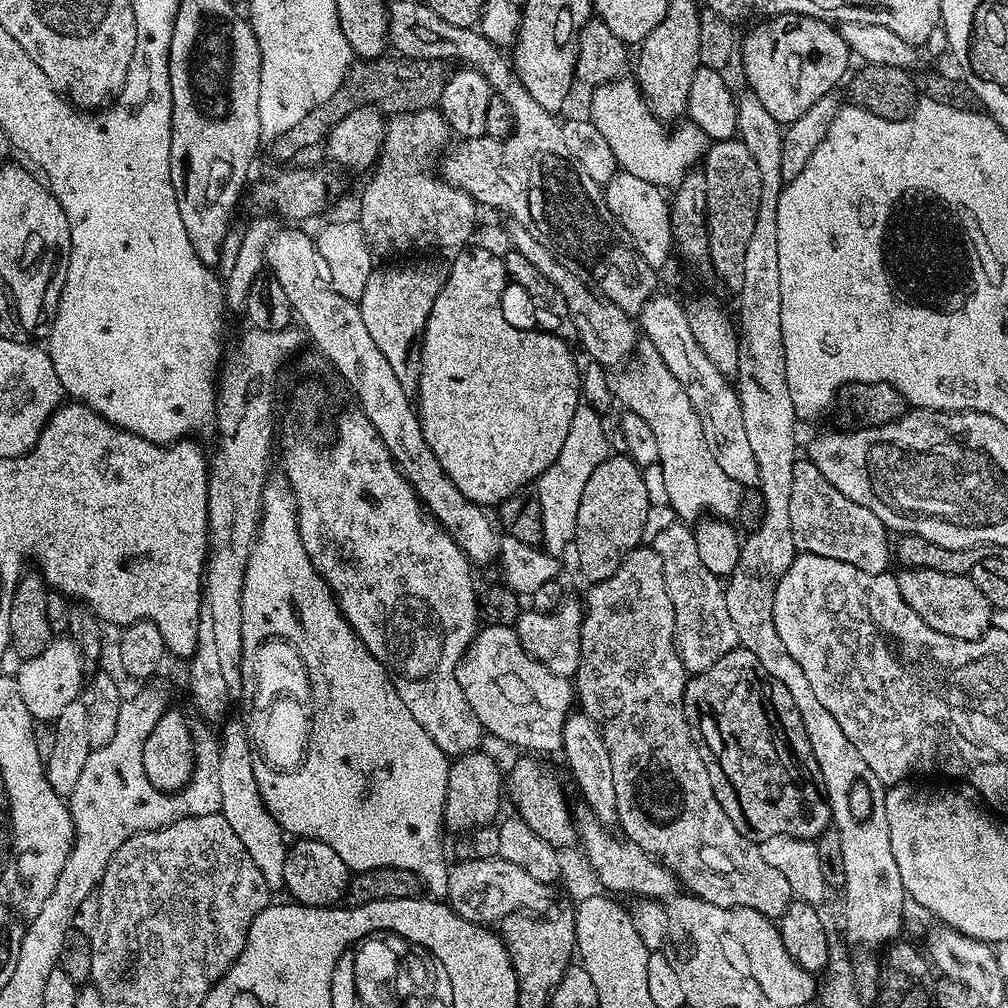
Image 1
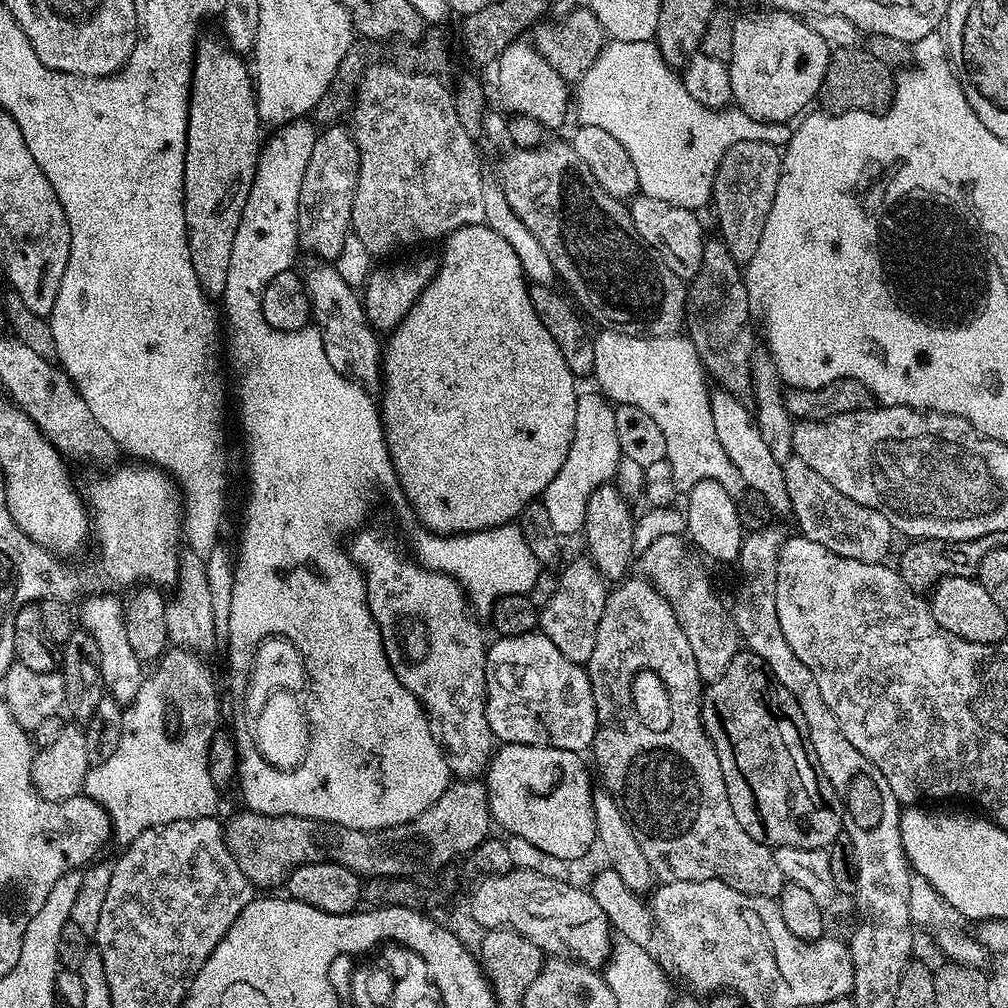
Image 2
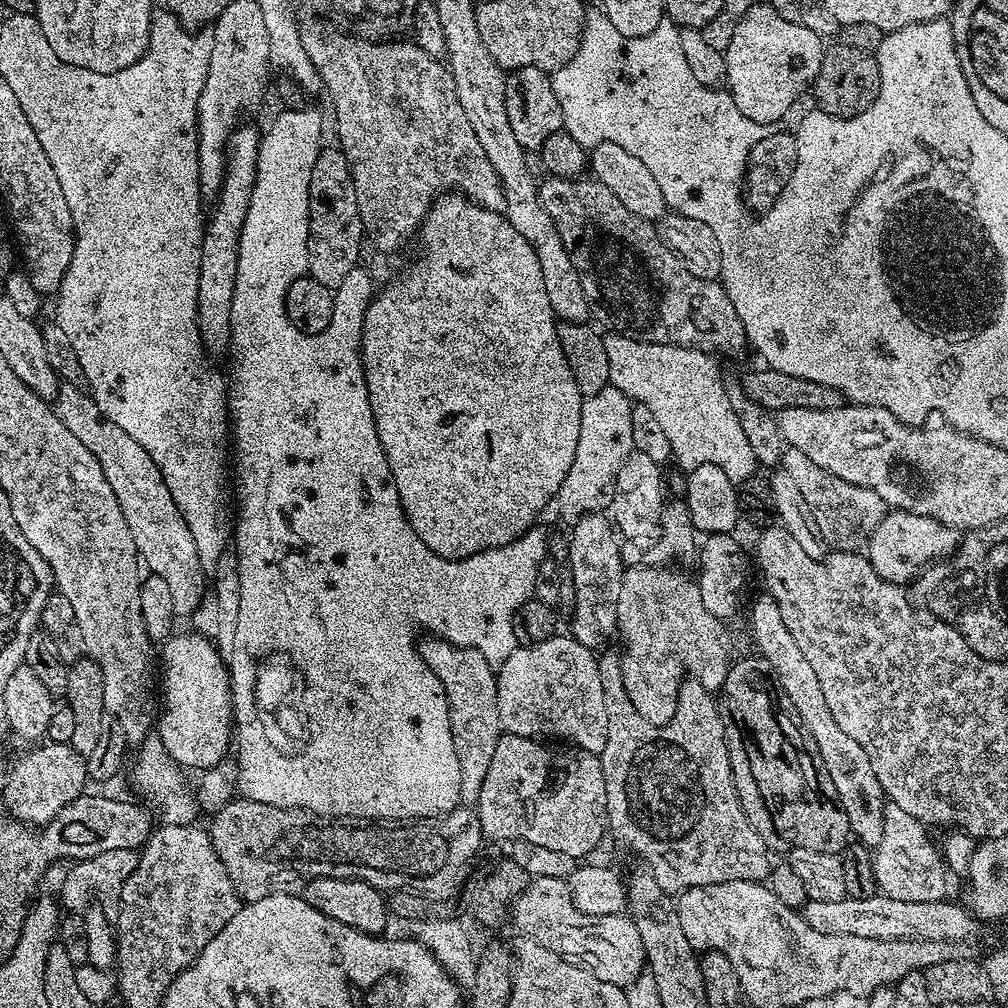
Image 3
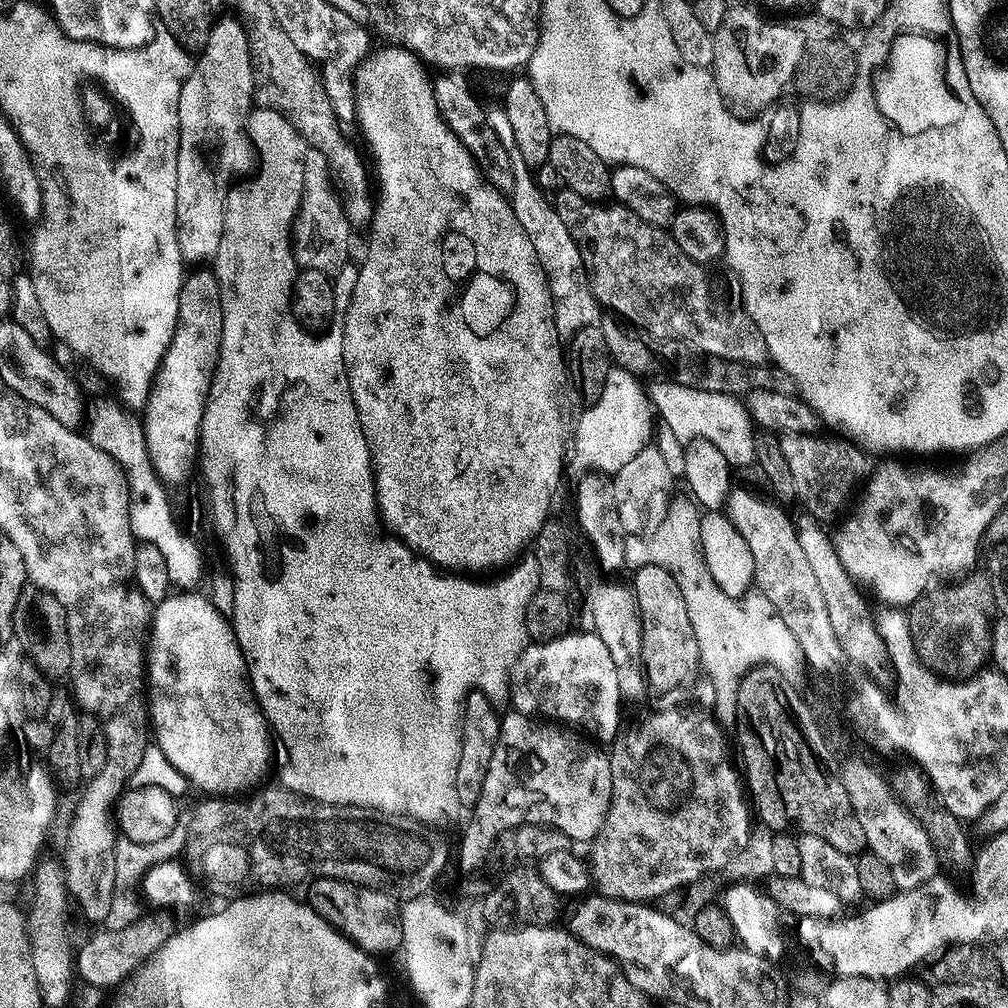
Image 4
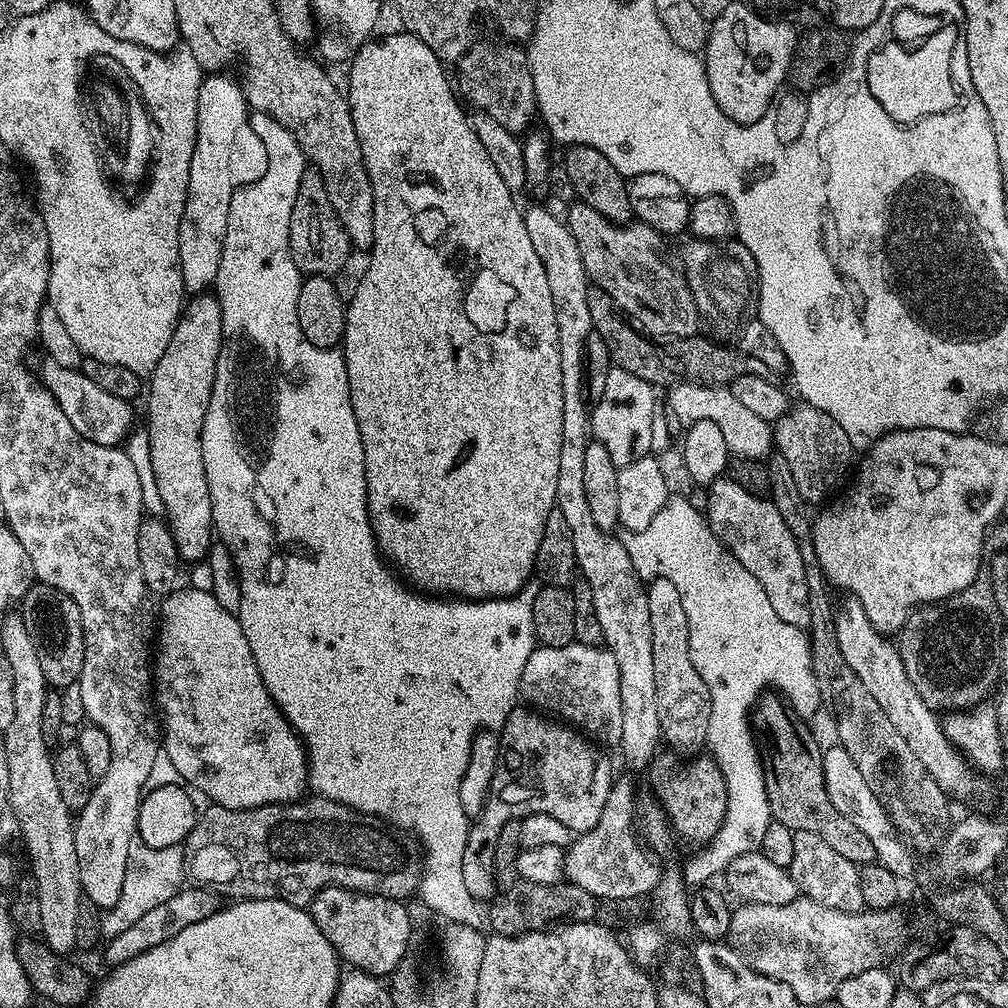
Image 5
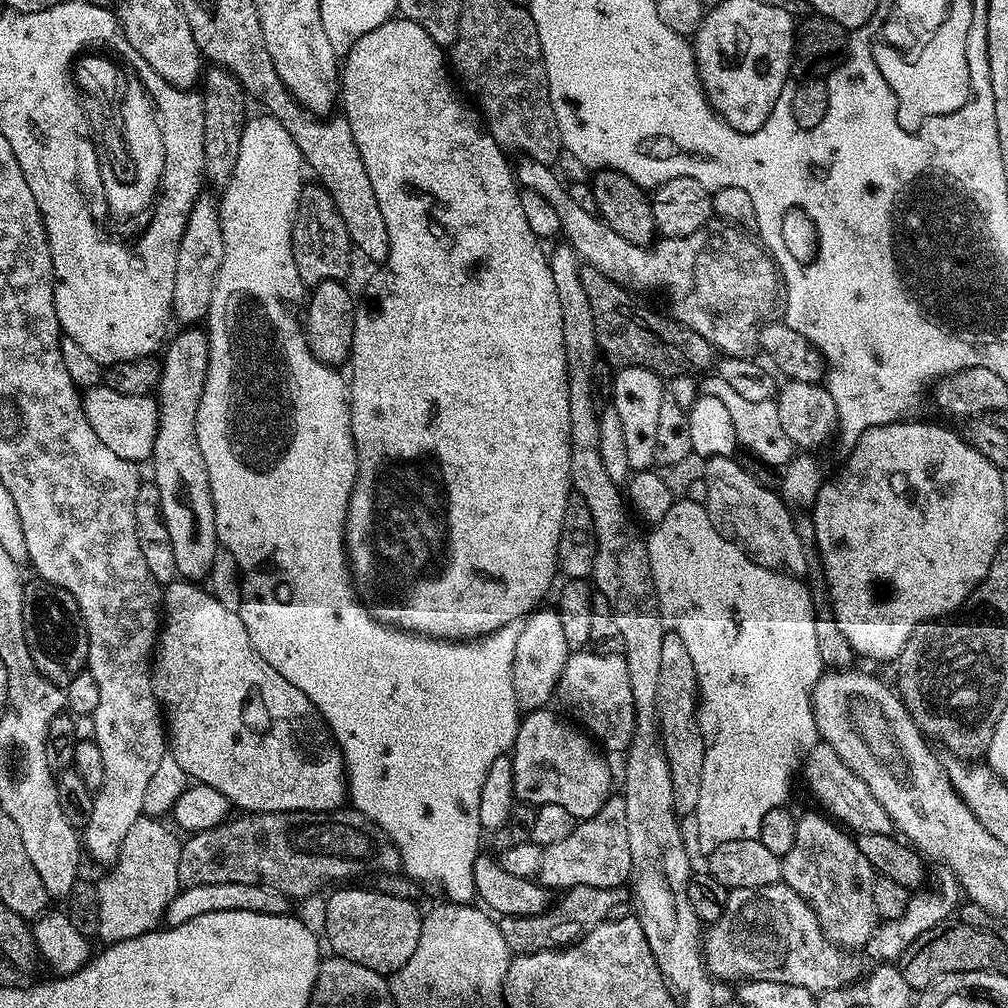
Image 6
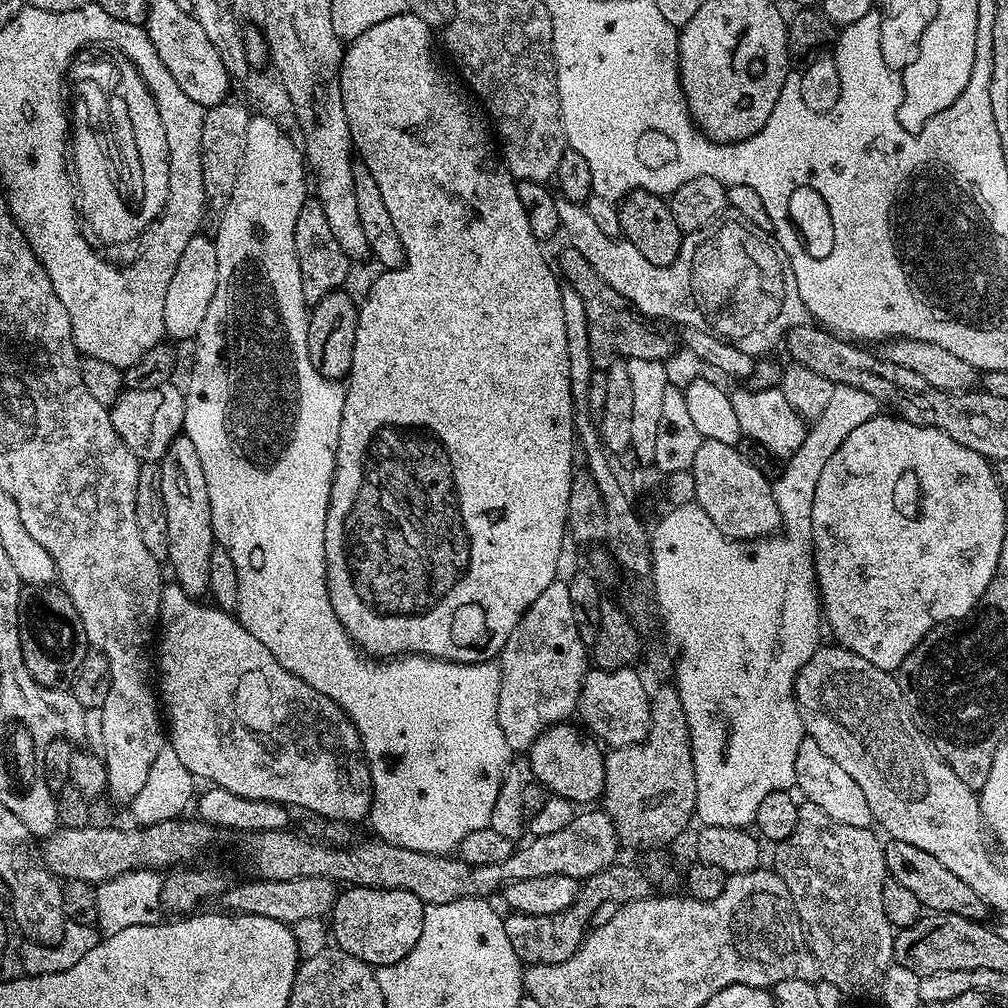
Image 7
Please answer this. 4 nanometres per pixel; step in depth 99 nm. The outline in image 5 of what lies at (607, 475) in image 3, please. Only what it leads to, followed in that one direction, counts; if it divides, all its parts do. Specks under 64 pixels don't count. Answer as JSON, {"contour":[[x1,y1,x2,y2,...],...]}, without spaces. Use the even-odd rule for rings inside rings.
{"contour":[[611,367,606,374,606,390,602,398,595,401,590,412,590,432,595,443,610,450,610,458,617,469,626,467,636,457,644,457,652,452,651,422,658,409,657,389,647,384,642,378,634,378,626,370]]}

